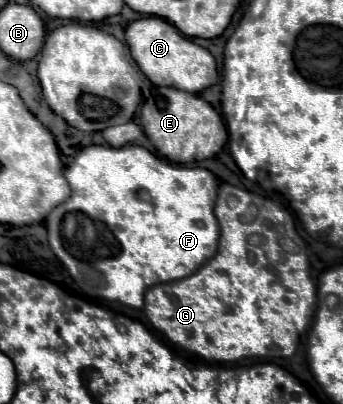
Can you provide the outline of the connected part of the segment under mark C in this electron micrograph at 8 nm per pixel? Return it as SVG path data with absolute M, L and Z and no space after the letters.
M143 17L131 21L125 29L125 41L131 57L153 85L167 85L189 93L199 93L217 81L217 65L213 55L201 45L183 37L171 23L159 17Z

